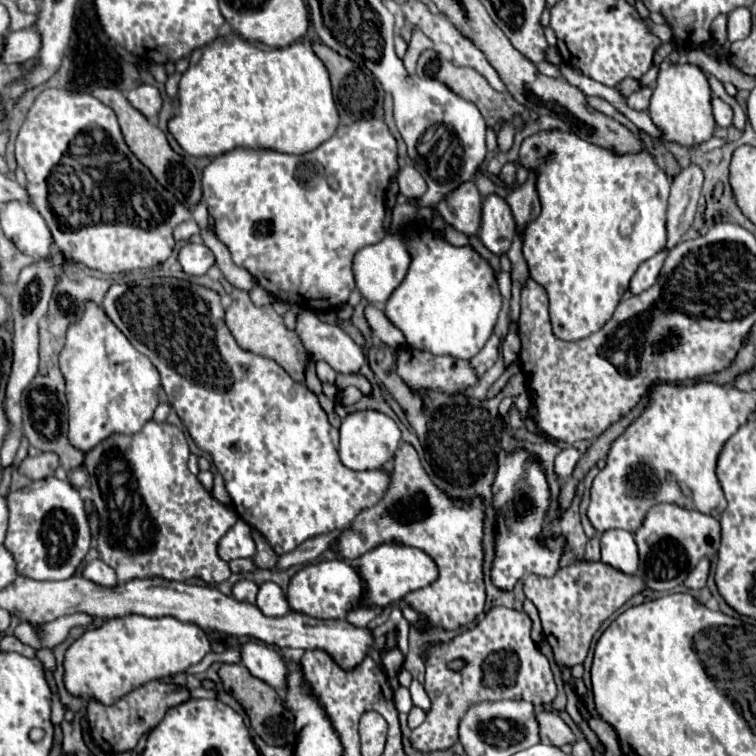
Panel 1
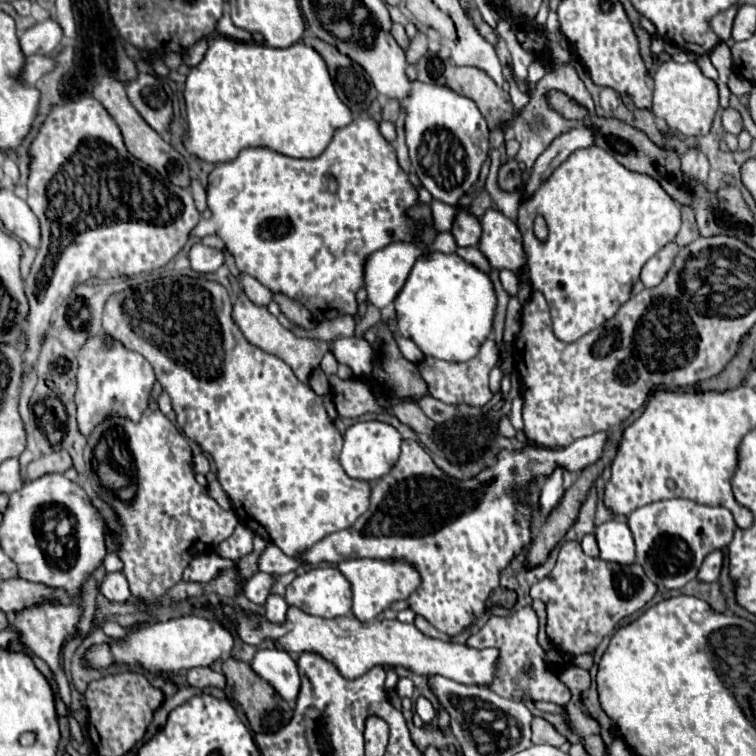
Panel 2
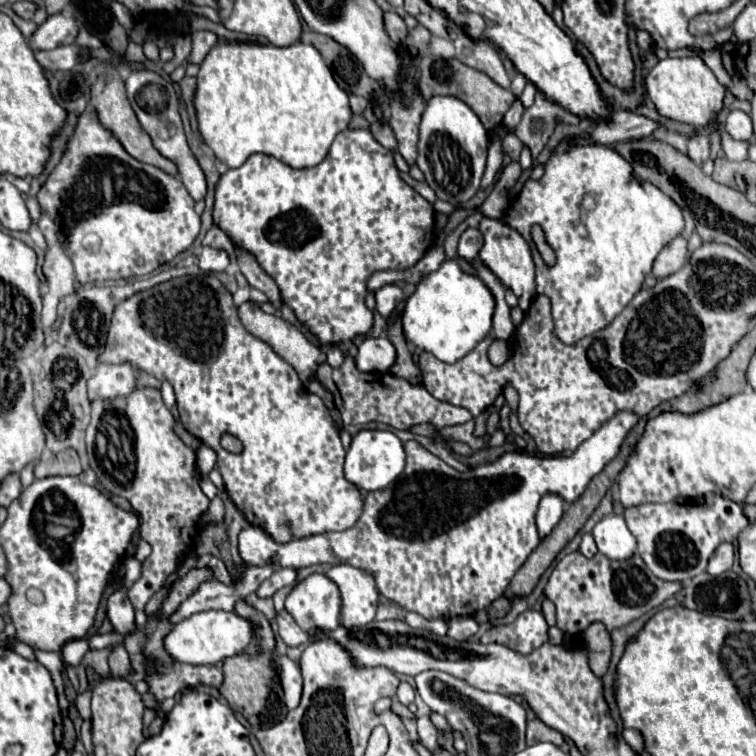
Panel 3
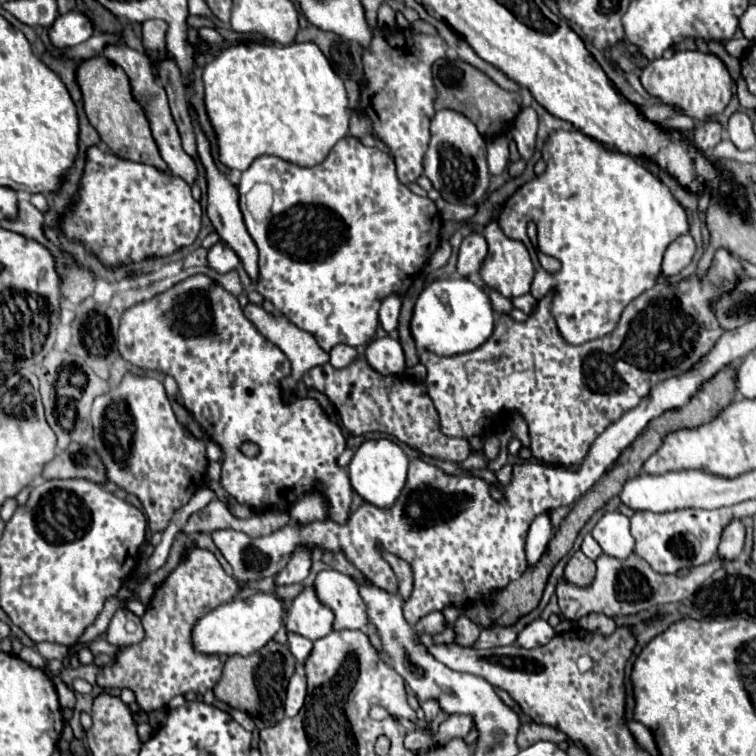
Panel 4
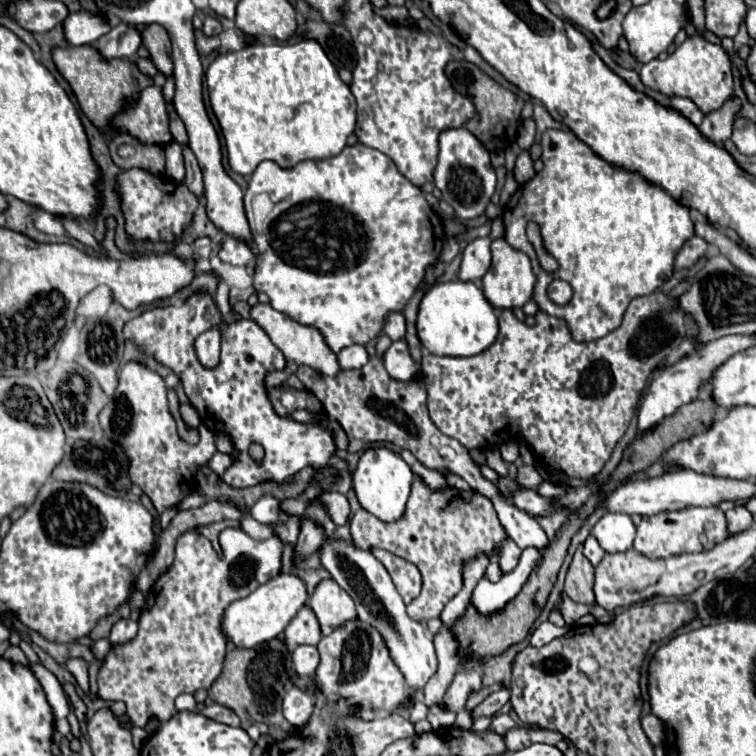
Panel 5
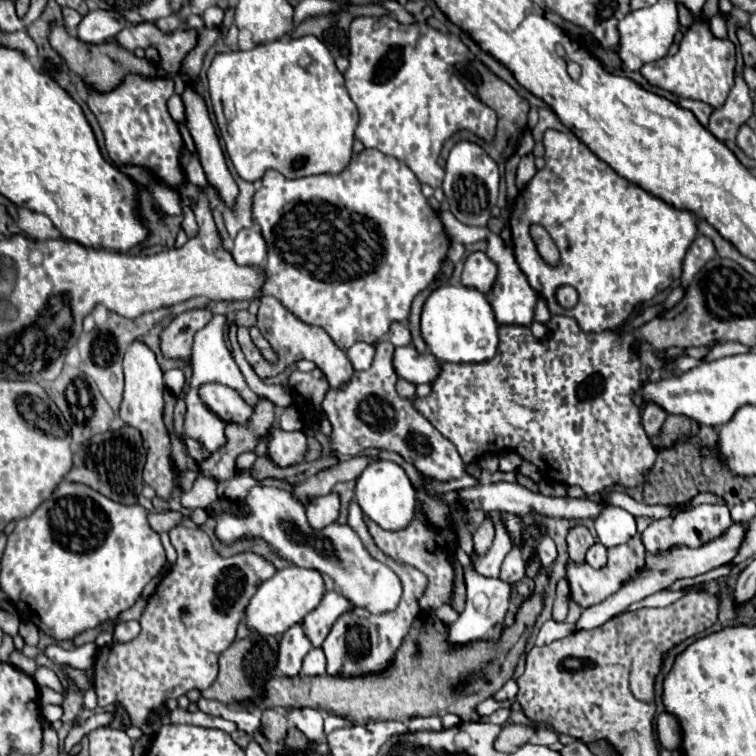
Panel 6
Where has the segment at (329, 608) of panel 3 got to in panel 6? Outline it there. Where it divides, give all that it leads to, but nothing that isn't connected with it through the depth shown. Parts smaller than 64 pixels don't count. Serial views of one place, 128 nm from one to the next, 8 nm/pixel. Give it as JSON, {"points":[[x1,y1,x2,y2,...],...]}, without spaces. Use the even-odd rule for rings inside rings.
{"points":[[300,624,292,626,290,630,284,632,282,640,280,640,280,650,278,650,278,664,276,670,282,676,298,676,304,656,312,650,312,644,308,642,308,638,304,636]]}

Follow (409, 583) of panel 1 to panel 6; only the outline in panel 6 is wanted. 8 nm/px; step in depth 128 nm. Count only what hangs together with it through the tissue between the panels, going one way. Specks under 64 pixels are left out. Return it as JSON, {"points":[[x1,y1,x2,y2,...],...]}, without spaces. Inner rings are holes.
{"points":[[326,592,322,602,302,620,304,634,312,642,314,648,320,648,326,640,332,624,338,620,340,614,344,614,352,604,340,594,340,592]]}

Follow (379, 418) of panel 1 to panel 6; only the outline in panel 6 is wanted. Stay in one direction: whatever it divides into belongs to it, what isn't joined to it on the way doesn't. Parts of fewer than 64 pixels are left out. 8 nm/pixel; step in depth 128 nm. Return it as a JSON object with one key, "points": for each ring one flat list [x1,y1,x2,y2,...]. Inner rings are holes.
{"points":[[376,460,368,464,368,468,360,474,356,480,356,502,362,508,364,516,376,522,380,528,388,532,398,532,404,530,416,516,416,490,410,484,406,472,386,460]]}

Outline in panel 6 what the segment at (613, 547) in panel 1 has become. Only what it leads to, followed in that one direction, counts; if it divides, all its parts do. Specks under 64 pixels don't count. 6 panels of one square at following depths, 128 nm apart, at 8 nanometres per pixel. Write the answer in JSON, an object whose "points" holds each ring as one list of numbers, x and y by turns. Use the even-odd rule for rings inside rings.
{"points":[[606,506,594,520,598,540,610,548,624,544,632,536,636,536,636,522,634,516,618,506]]}

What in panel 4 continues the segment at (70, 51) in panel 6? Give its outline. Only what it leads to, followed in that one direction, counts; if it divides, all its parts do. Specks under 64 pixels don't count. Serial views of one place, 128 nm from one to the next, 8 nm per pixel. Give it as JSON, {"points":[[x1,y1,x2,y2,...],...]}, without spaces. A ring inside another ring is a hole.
{"points":[[94,56,92,60,82,60,76,68,76,80,82,90,84,98,84,112,90,120,90,124,98,130,102,142,120,156,122,146,128,148,126,154,122,154,126,160,150,164,158,170,168,170,164,164,160,150,156,148,156,142,152,140,148,118,140,106,140,102,132,96,132,86,124,70,114,66,106,56]]}

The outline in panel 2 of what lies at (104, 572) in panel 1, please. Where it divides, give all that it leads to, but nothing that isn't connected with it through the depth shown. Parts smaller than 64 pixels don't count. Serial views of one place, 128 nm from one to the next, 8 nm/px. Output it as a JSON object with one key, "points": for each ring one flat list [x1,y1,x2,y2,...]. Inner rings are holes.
{"points":[[114,572,114,574,106,574,102,584,100,584,100,592,106,600,114,602,114,604,124,604,130,598,130,588,128,588,128,580,124,580,122,572]]}

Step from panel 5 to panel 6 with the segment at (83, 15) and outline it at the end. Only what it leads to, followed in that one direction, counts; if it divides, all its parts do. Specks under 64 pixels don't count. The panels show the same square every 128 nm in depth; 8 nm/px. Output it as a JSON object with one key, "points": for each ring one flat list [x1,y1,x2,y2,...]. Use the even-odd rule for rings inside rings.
{"points":[[94,10,82,18,78,26,78,38,88,44,102,44,106,40,112,40,124,26,126,20,122,16,116,16,116,12]]}

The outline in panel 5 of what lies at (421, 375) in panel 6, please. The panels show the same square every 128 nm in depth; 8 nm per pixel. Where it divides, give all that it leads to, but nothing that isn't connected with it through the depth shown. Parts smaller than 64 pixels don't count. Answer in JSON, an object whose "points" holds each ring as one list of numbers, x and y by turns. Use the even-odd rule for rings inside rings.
{"points":[[406,340,392,342,392,346,384,354,384,366,386,366,386,370,392,378,402,380,402,382,416,378,418,372,420,372,418,364,412,360,412,356,408,352]]}

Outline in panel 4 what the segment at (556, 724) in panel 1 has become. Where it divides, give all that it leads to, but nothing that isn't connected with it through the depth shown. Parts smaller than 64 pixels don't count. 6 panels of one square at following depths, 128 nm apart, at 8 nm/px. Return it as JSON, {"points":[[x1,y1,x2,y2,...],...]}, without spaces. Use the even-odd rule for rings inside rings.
{"points":[[522,724,520,726,520,732,518,732,518,746,520,748,526,748,528,744,534,744,534,742,540,742,540,740,548,740,548,742,562,742,562,740,568,740,568,736,556,728,550,728,550,726,542,726,542,724]]}

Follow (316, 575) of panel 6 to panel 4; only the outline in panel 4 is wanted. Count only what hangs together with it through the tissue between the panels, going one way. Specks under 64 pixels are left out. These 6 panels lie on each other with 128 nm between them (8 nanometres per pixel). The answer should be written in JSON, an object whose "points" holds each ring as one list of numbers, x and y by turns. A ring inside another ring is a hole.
{"points":[[256,592,244,600,234,600,228,604,220,604,204,618,198,620,194,628,194,648,202,654,238,654,248,656,258,652,264,644,268,644,274,634,282,628,286,616,286,600,276,596,274,592]]}

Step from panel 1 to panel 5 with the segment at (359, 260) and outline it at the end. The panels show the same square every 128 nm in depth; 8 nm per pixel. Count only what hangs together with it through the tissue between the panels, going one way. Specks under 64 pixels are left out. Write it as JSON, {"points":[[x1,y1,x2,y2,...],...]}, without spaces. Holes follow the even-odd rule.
{"points":[[398,312,388,314,388,318,386,318,386,326,384,326,384,334,390,336,390,340,404,340,404,332,406,332,404,316,398,314]]}

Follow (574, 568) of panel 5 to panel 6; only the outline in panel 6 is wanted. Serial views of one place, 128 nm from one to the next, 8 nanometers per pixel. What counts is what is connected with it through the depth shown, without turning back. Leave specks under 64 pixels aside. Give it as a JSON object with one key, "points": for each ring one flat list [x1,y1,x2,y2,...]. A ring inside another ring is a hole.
{"points":[[574,526,570,532,568,532,568,554,570,554,570,560,574,562,584,562,584,556,588,552,588,548,592,544,596,544,596,538,594,534,586,528,586,526]]}

